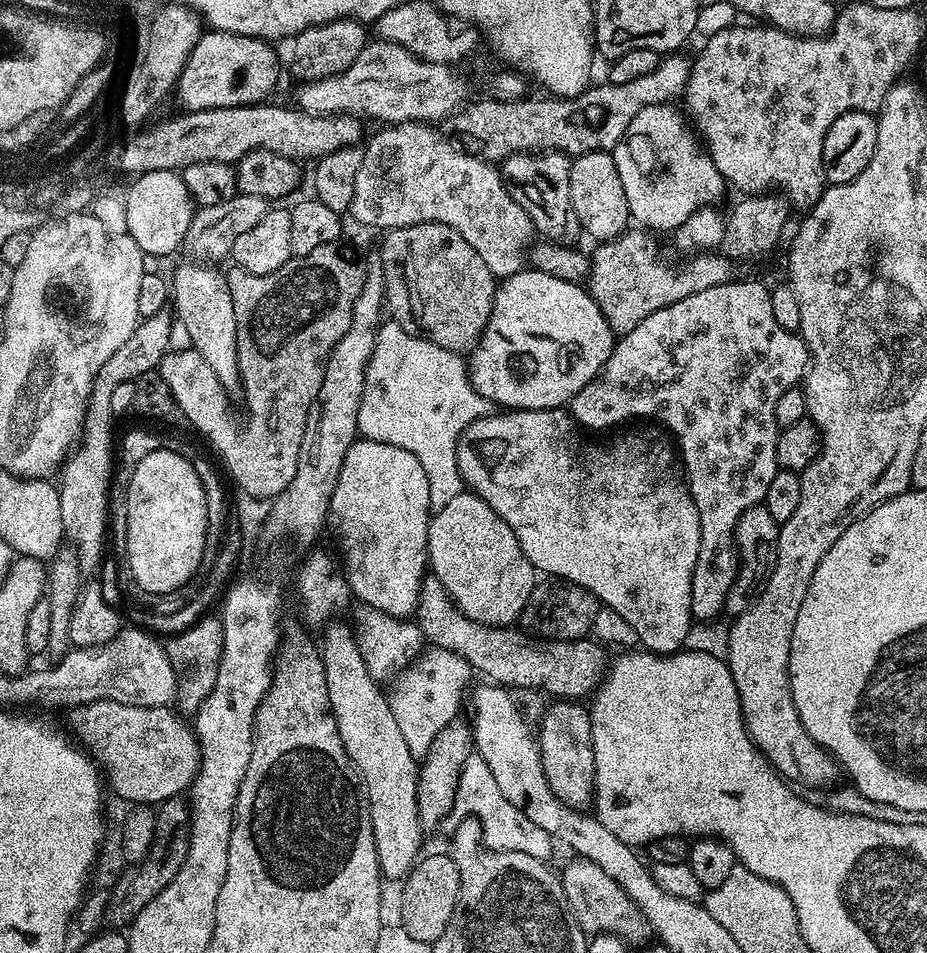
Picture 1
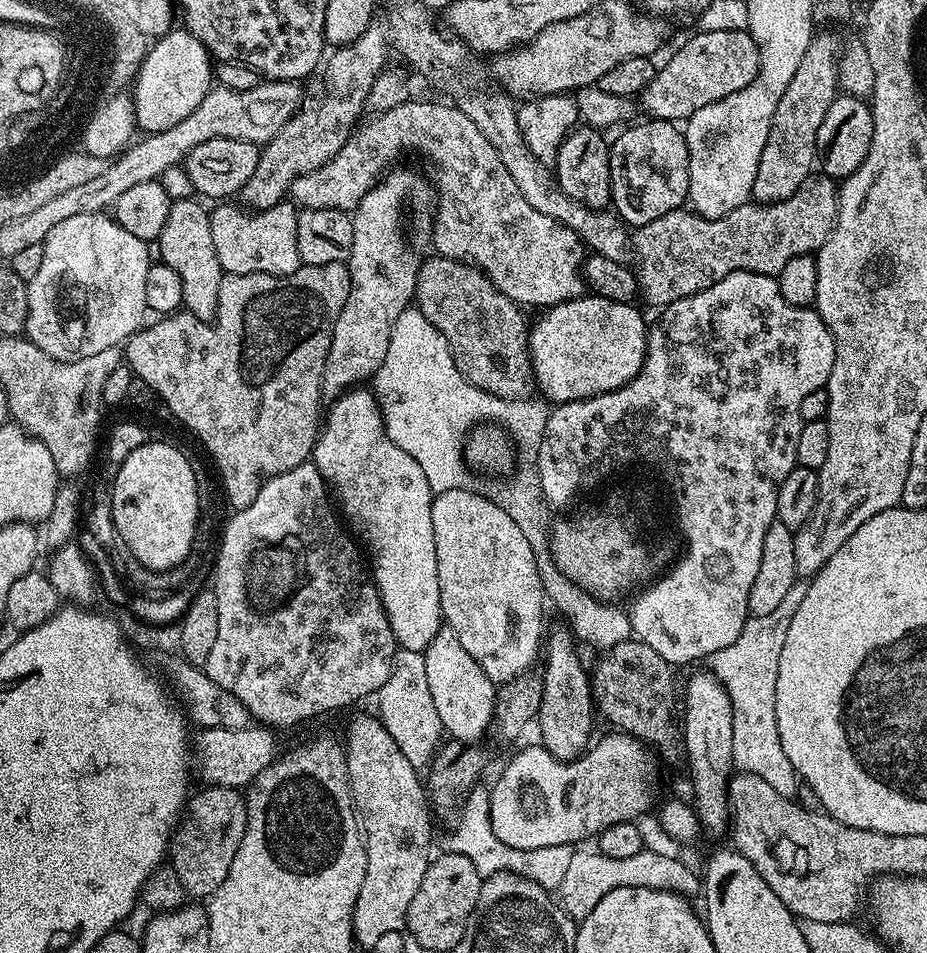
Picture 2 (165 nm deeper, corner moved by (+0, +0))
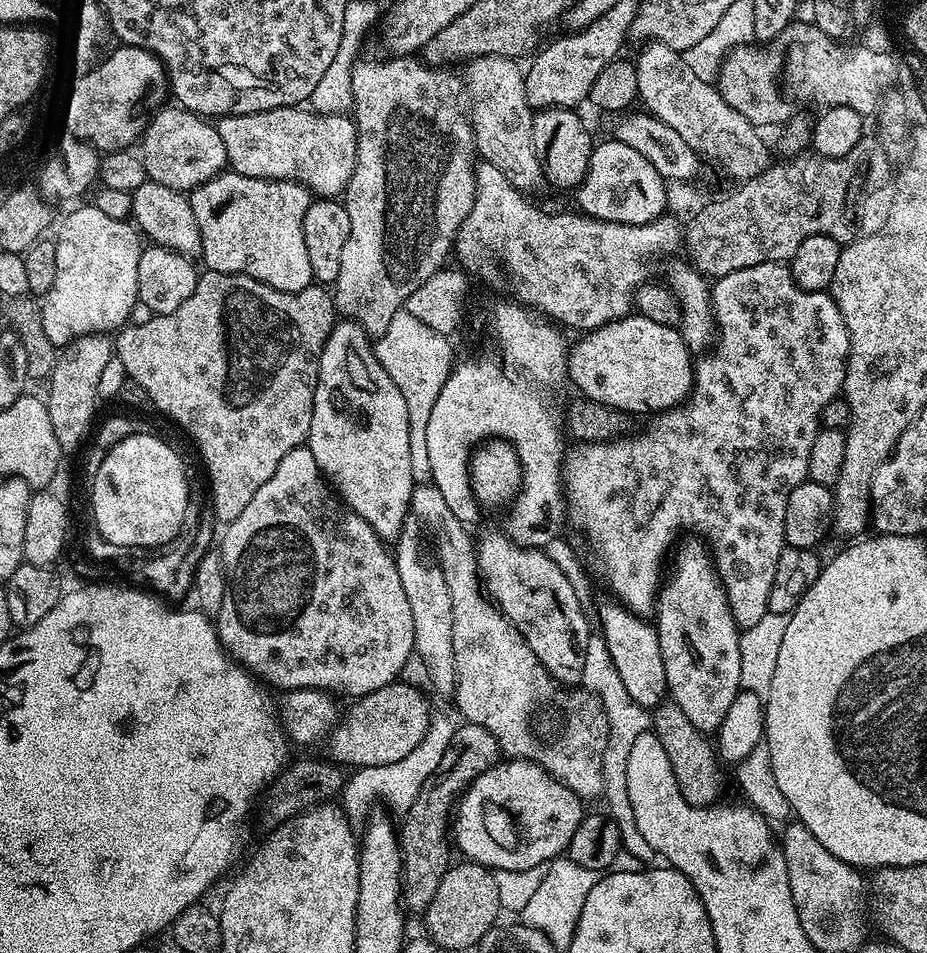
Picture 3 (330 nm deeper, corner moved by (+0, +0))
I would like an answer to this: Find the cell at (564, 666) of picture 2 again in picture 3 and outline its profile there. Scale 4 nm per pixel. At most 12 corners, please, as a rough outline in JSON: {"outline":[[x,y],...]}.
{"outline":[[474,540],[491,601],[559,684],[584,679],[585,605],[547,551]]}

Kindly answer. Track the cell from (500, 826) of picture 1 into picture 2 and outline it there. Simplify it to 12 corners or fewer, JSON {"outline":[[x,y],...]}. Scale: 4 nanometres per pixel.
{"outline":[[473,788],[457,811],[451,851],[481,877],[517,872],[559,889],[573,845],[506,846],[490,822],[491,791]]}

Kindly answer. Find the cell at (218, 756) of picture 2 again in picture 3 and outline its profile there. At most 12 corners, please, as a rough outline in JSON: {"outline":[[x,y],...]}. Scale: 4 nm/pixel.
{"outline":[[403,682],[361,696],[326,737],[352,770],[390,766],[434,715]]}

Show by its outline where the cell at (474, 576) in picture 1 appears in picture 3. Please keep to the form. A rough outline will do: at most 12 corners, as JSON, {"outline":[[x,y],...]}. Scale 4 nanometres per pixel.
{"outline":[[438,486],[410,512],[454,606],[454,701],[501,753],[581,801],[604,792],[608,719],[492,603]]}

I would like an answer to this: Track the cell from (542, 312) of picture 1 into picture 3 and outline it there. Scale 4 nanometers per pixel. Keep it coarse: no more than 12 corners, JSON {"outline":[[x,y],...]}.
{"outline":[[629,314],[568,354],[583,399],[629,414],[688,399],[676,328]]}

